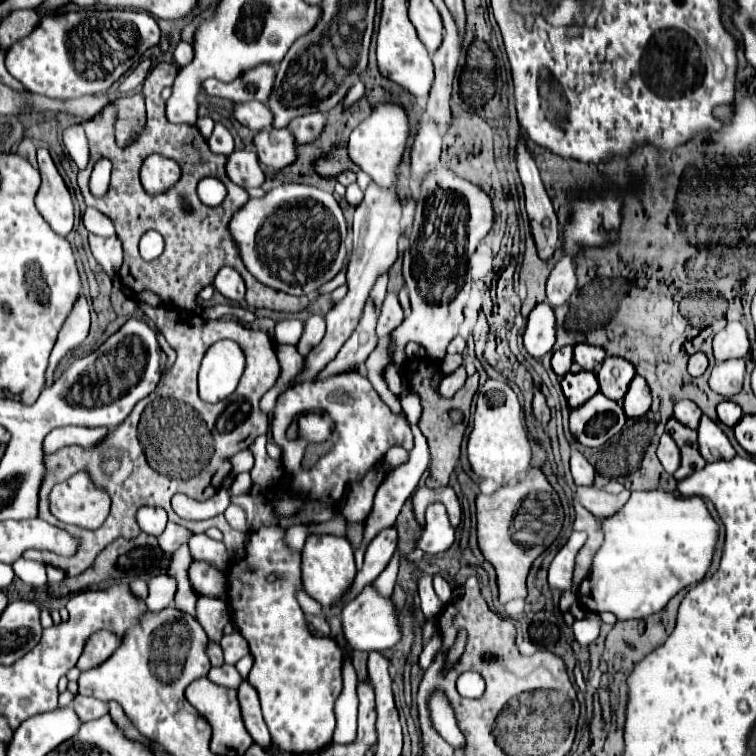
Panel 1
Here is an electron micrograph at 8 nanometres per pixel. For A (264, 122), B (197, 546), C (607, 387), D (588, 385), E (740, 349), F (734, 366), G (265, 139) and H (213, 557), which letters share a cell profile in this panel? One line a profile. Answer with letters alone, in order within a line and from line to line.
A
B H
C
D
E
F
G

